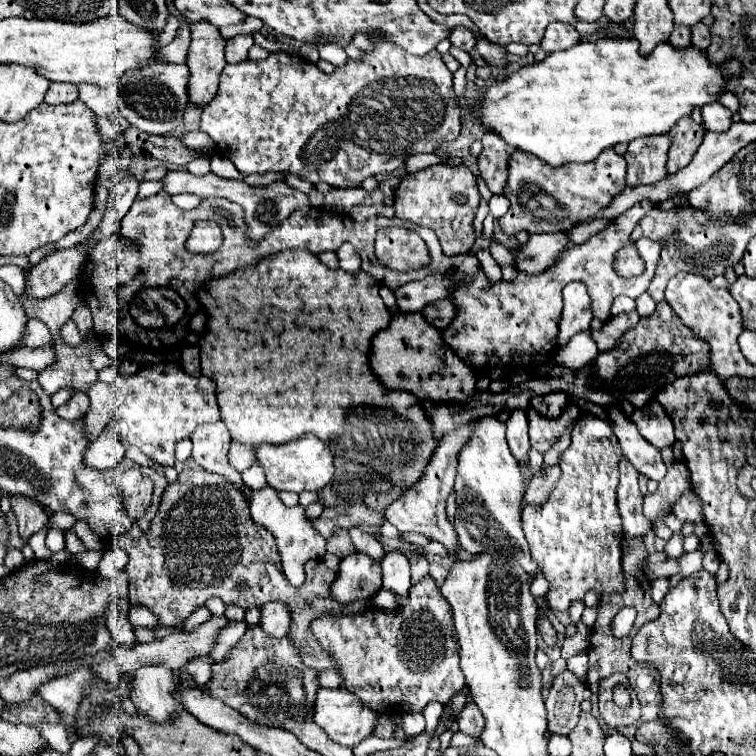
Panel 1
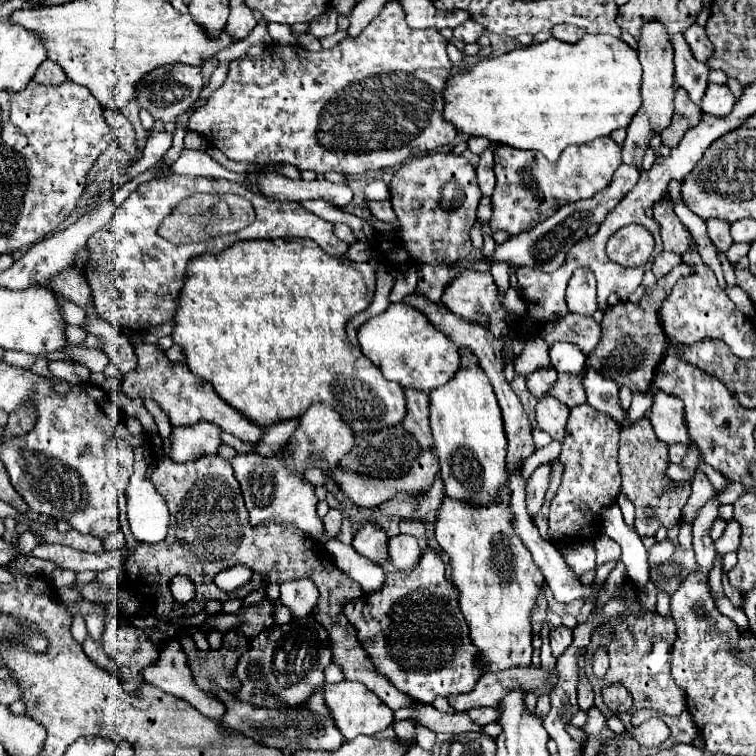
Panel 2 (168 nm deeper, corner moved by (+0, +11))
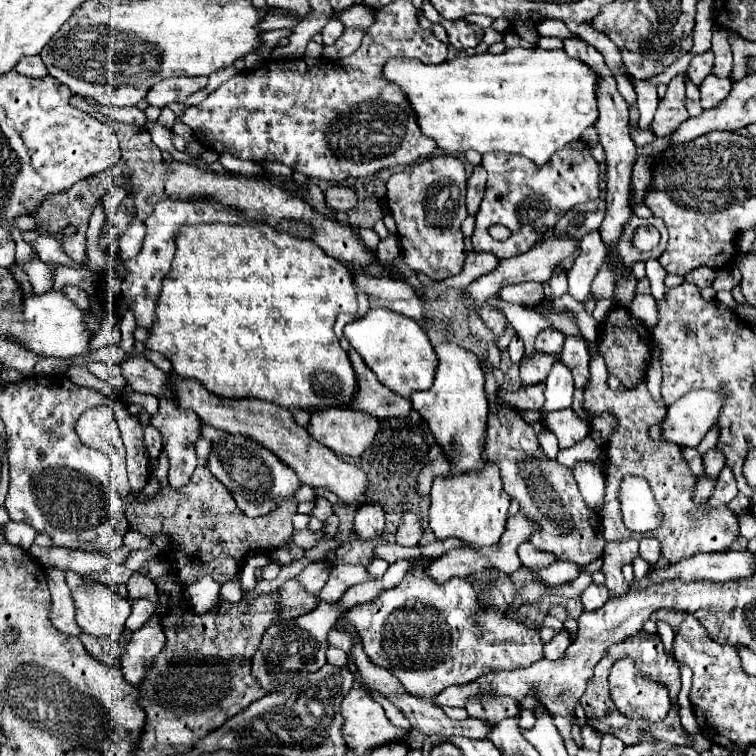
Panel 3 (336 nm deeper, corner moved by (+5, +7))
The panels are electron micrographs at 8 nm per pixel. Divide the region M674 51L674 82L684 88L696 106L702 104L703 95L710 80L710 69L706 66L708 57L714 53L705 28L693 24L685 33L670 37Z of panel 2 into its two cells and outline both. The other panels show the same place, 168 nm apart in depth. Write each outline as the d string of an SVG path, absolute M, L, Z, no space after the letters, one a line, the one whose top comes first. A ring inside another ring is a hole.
M693 24L684 33L685 40L693 56L702 63L708 62L708 57L714 53L714 47L709 40L705 28L699 24Z
M684 33L674 34L670 37L674 51L674 82L684 88L696 106L702 104L703 95L710 80L710 69L706 63L699 62L691 53Z

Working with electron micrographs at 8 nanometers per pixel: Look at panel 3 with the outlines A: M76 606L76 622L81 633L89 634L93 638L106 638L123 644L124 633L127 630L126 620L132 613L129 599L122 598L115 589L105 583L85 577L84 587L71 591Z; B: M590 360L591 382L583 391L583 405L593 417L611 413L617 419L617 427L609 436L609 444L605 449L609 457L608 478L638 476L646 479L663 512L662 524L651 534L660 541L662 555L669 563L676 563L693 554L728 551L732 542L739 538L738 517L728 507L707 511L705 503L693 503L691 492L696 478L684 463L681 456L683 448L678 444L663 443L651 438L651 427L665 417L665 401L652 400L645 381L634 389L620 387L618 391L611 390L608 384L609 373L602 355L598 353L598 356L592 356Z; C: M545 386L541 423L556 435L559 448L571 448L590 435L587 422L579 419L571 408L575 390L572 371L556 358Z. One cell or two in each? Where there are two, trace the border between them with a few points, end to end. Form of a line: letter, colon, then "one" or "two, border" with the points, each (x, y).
A: one
B: one
C: two, border (570, 408), (566, 407), (542, 413)

